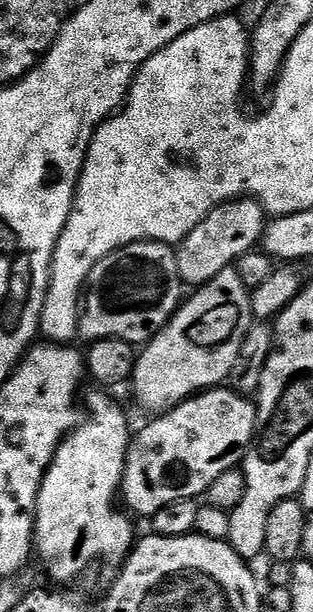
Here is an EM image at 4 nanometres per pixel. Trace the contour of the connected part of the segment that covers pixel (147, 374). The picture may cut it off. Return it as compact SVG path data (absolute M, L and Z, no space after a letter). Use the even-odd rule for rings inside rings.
M236 266L223 269L190 295L169 324L144 344L133 366L133 395L139 406L153 411L149 413L164 413L184 399L224 384L240 357L244 339L255 326L251 291L243 285Z

